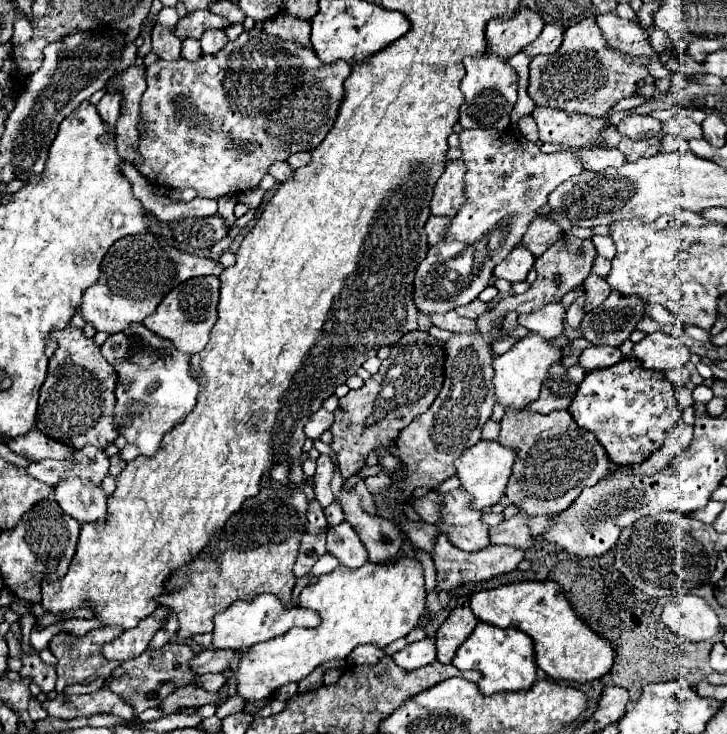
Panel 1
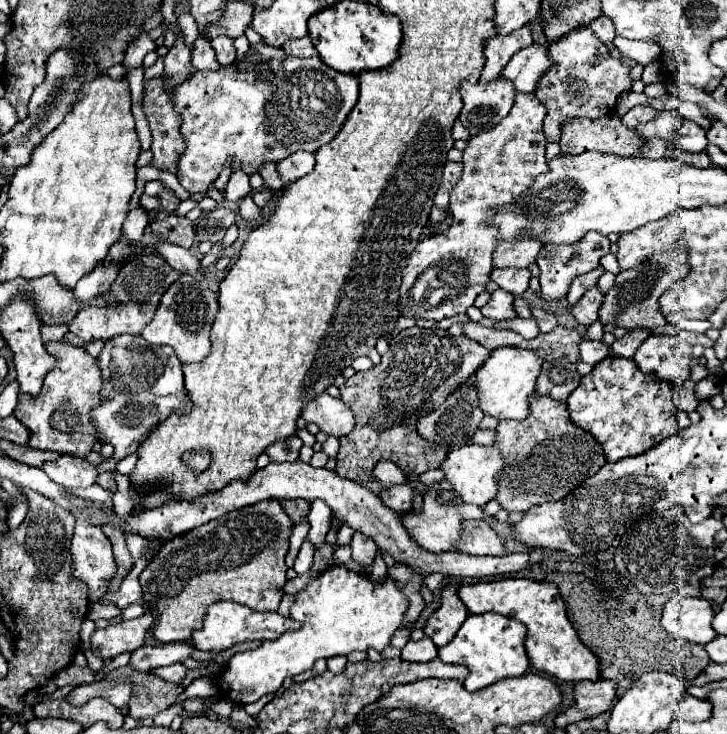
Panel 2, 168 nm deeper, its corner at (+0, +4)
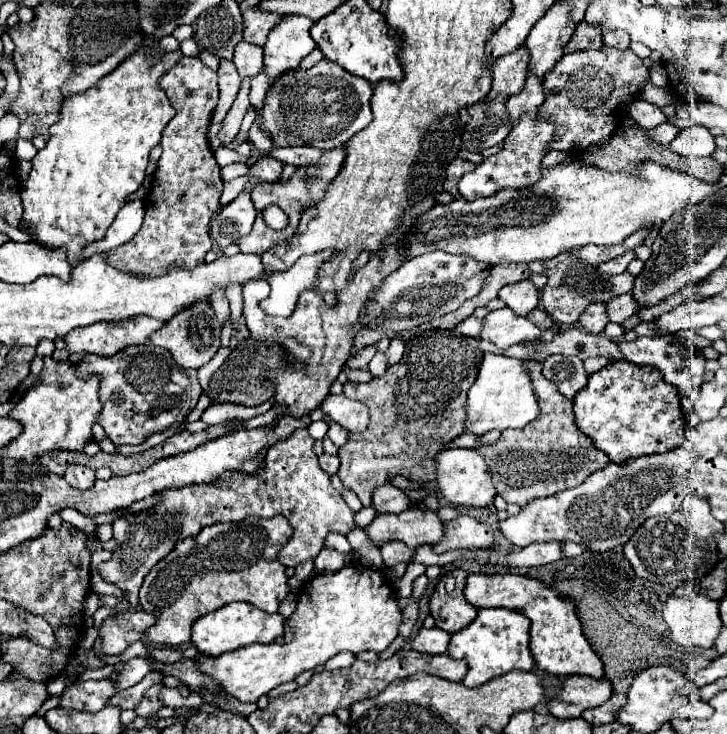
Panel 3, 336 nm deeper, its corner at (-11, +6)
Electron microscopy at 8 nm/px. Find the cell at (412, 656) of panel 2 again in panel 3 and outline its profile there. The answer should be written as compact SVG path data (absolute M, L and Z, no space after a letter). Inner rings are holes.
M421 628L411 642L411 648L423 654L443 654L447 652L449 638L451 634L441 628Z

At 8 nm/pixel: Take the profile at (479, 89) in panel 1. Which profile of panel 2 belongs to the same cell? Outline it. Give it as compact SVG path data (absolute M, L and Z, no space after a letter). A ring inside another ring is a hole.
M498 76L492 82L460 82L460 96L462 96L462 110L460 110L460 122L470 134L486 132L488 128L494 128L512 106L512 100L516 96L516 88L512 80Z

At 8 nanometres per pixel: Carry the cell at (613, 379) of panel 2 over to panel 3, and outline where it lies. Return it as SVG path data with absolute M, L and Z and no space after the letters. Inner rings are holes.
M611 362L603 370L589 376L589 384L579 390L573 398L573 410L575 410L575 422L577 428L593 440L593 444L603 450L611 462L625 464L627 460L669 452L675 446L683 444L683 430L685 430L685 416L681 408L681 398L673 386L663 382L663 374L653 368L635 366L633 362Z

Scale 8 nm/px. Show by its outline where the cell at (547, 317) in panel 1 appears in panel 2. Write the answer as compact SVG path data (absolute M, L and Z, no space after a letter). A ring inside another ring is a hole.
M512 318L512 320L502 320L498 324L498 328L506 328L506 330L514 330L518 334L522 334L524 338L536 338L540 334L538 322L534 318Z

